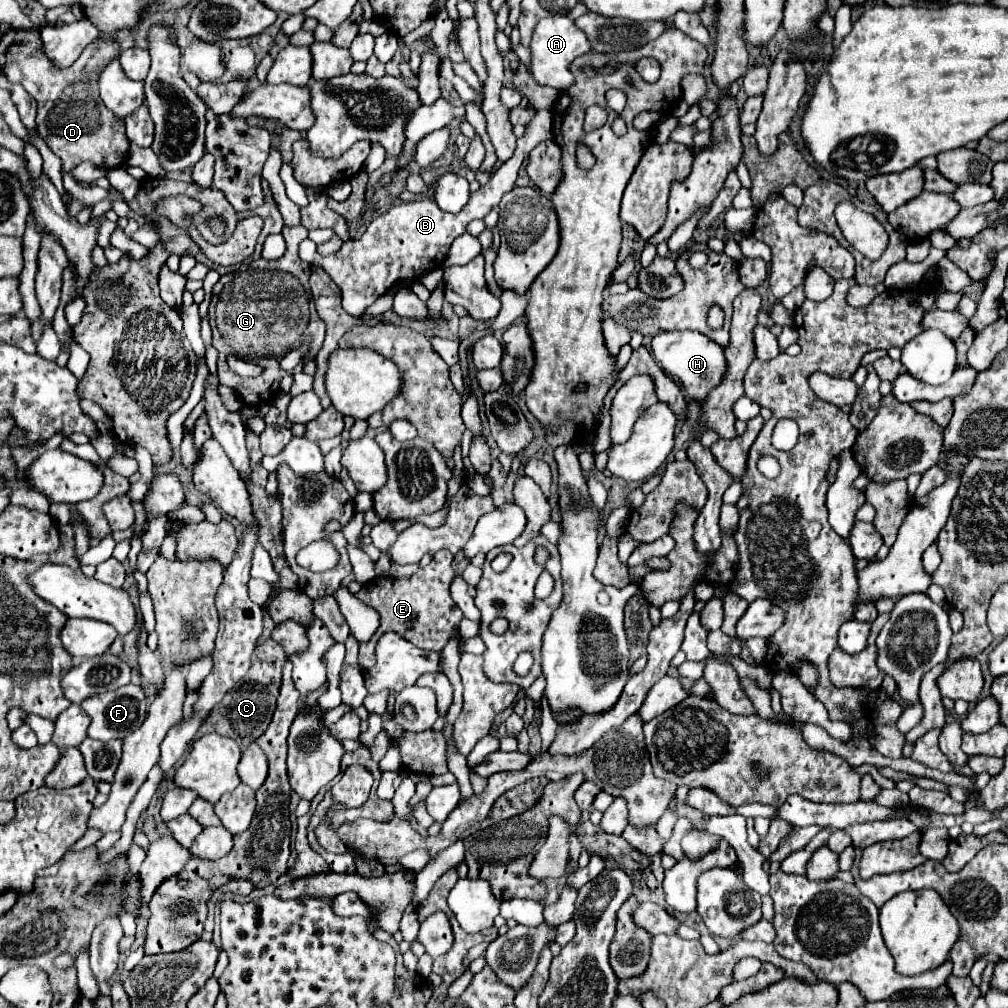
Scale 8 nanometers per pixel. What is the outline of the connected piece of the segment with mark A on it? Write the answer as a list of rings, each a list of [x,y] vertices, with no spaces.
[[[555,15],[555,17],[547,17],[543,21],[539,21],[539,25],[535,27],[533,33],[533,41],[531,41],[531,75],[535,77],[537,83],[541,85],[549,85],[555,87],[559,91],[569,89],[575,83],[575,77],[569,69],[571,61],[579,55],[585,55],[591,51],[591,43],[585,37],[585,33],[575,25],[573,19],[569,19],[567,15]]]

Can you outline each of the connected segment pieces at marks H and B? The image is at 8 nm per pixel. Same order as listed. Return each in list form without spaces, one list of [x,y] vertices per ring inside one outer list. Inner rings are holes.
[[[663,331],[657,333],[651,341],[651,351],[657,363],[663,367],[665,373],[675,377],[683,389],[685,397],[691,401],[705,401],[709,393],[723,383],[727,373],[727,359],[725,349],[711,341],[707,335],[697,331]]]
[[[539,109],[537,115],[525,125],[525,135],[517,139],[517,149],[513,157],[503,163],[503,167],[491,177],[487,185],[471,193],[471,201],[461,213],[441,211],[437,203],[427,197],[413,203],[401,203],[373,219],[361,239],[345,241],[337,253],[323,257],[317,252],[316,244],[307,238],[299,245],[299,256],[311,266],[323,267],[329,273],[329,277],[337,283],[341,291],[343,309],[349,315],[357,317],[369,305],[373,305],[375,299],[385,293],[385,289],[391,289],[395,283],[419,279],[425,269],[441,267],[451,243],[467,231],[467,225],[473,219],[483,219],[493,207],[499,205],[501,197],[515,187],[517,171],[525,155],[545,139],[553,139],[553,113],[549,109]]]

